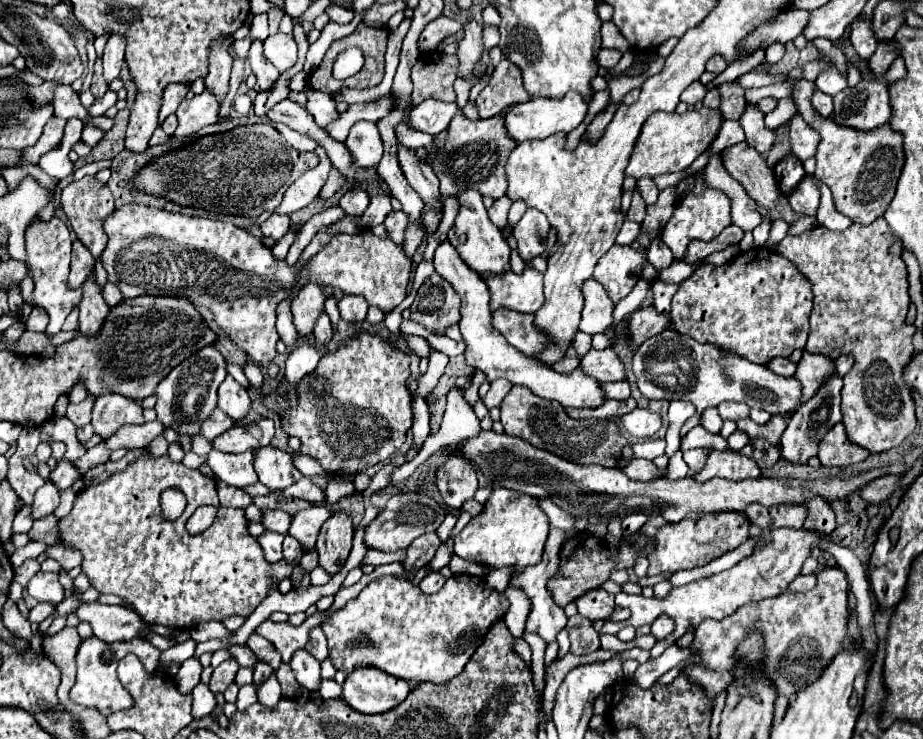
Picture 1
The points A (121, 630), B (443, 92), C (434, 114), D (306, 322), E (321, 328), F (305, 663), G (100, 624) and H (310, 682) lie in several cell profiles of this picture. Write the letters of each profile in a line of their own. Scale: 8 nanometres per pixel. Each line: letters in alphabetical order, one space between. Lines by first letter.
A G
B
C
D
E
F H

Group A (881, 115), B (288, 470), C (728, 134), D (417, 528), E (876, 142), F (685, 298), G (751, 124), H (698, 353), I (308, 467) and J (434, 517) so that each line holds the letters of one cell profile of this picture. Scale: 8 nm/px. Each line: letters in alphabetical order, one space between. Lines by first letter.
A
B
C
D J
E
F
G
H
I

